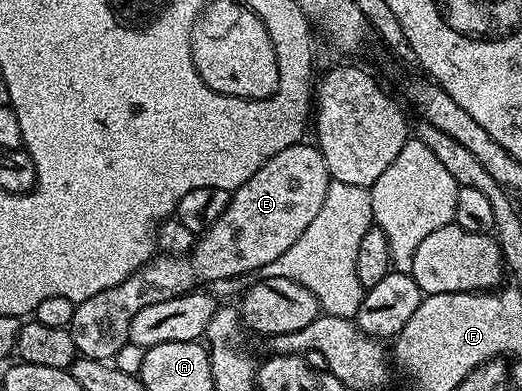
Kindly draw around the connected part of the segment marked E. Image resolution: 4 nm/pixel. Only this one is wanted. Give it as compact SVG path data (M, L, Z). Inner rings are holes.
M303 141L283 149L282 153L277 153L274 157L269 158L243 185L237 187L231 193L223 216L219 217L211 229L205 231L196 240L193 250L187 256L156 256L119 285L105 289L102 293L97 293L76 304L67 330L75 343L78 354L84 359L105 362L112 360L115 353L129 342L131 318L135 317L135 314L139 313L144 306L183 295L205 285L207 281L223 281L255 270L264 270L267 264L275 261L275 258L294 245L307 226L311 225L312 218L319 213L331 182L321 151L314 144L307 144L308 142Z

